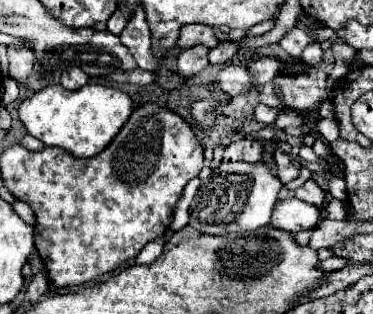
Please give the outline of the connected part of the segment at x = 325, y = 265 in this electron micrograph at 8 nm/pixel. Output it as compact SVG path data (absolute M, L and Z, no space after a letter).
M333 256L326 260L321 261L319 263L319 268L325 270L326 272L332 272L335 270L340 270L341 268L347 266L347 264L349 264L349 260Z

